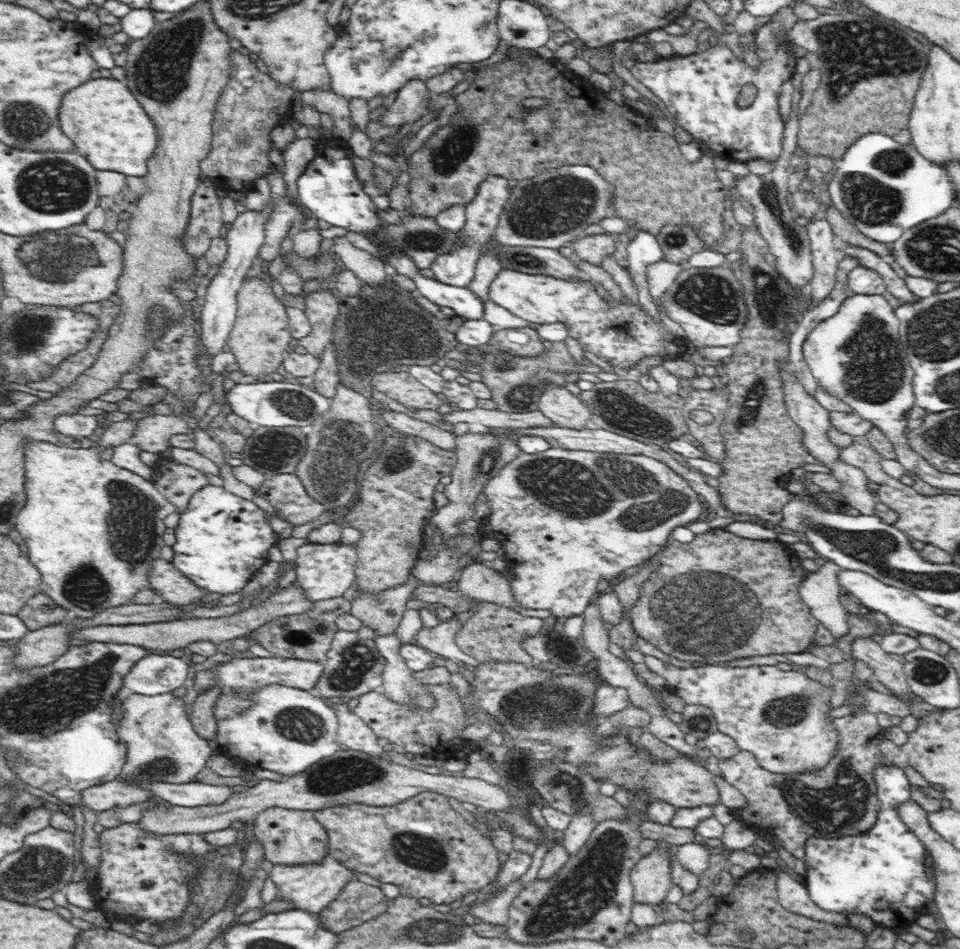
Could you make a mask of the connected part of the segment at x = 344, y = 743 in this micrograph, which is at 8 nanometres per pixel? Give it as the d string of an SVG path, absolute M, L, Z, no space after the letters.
M331 704L338 715L338 744L348 750L367 751L369 756L382 758L386 748L378 744L379 736L368 725L362 725L360 717L347 704Z

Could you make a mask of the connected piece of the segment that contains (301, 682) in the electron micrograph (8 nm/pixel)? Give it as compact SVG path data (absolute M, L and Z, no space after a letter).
M233 654L233 659L229 662L219 663L214 665L210 669L200 670L196 672L195 686L193 688L194 694L198 694L205 687L210 684L219 684L221 688L220 696L213 704L214 718L218 720L224 720L226 716L234 716L246 708L250 708L250 699L244 699L244 697L238 697L234 690L247 690L247 692L254 692L258 688L264 688L268 684L280 684L282 686L290 688L299 688L304 691L312 691L318 678L323 673L324 664L320 662L312 662L311 660L298 660L296 658L284 658L284 657L251 657L246 658L244 655Z

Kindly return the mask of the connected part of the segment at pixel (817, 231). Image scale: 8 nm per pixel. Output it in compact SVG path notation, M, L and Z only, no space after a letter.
M813 218L807 224L807 229L812 249L813 278L808 285L811 293L809 306L812 308L832 294L837 267L844 254L840 252L839 242L825 218Z

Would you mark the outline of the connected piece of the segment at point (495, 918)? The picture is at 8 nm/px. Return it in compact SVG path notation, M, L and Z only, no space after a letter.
M518 880L511 882L503 893L469 909L467 913L482 919L484 923L505 925L509 918L508 908L523 888L524 886Z

